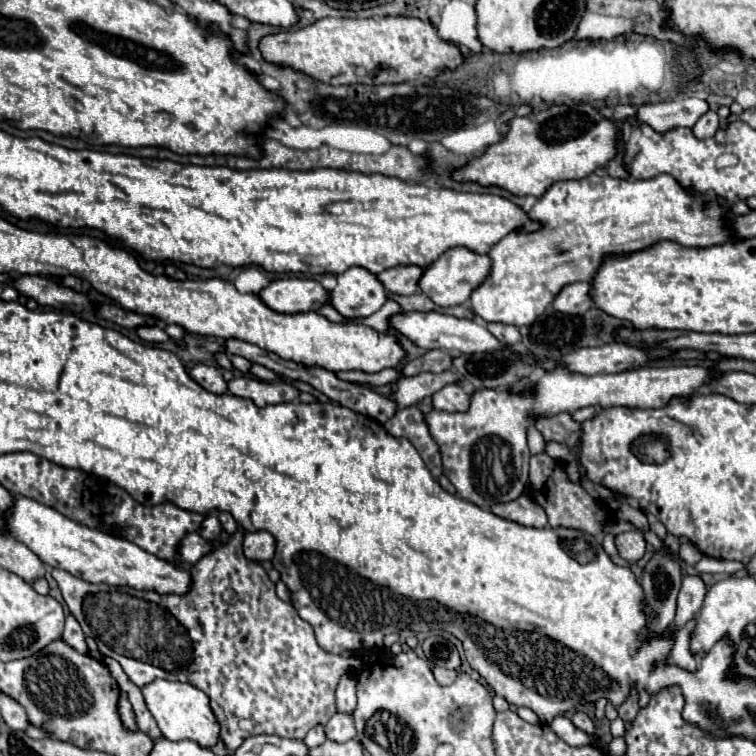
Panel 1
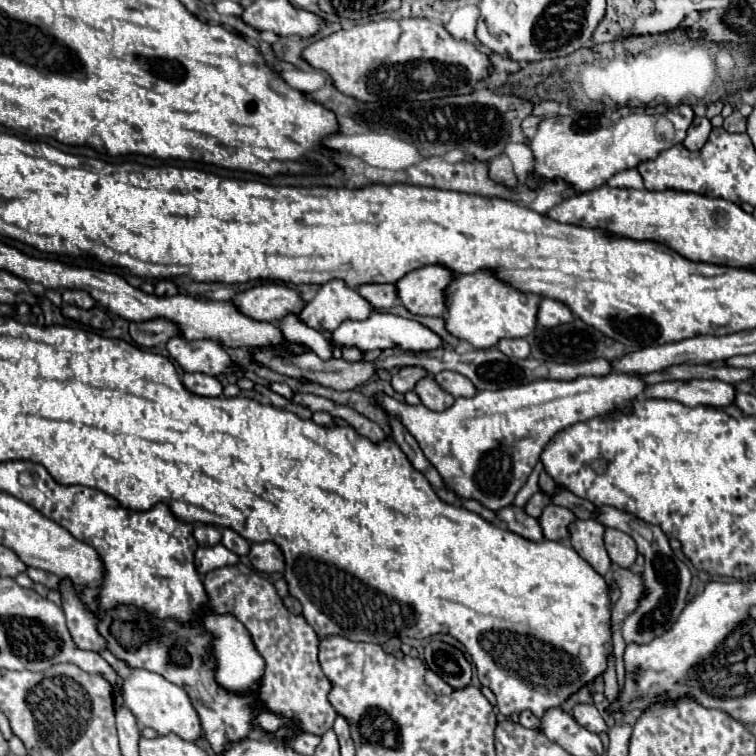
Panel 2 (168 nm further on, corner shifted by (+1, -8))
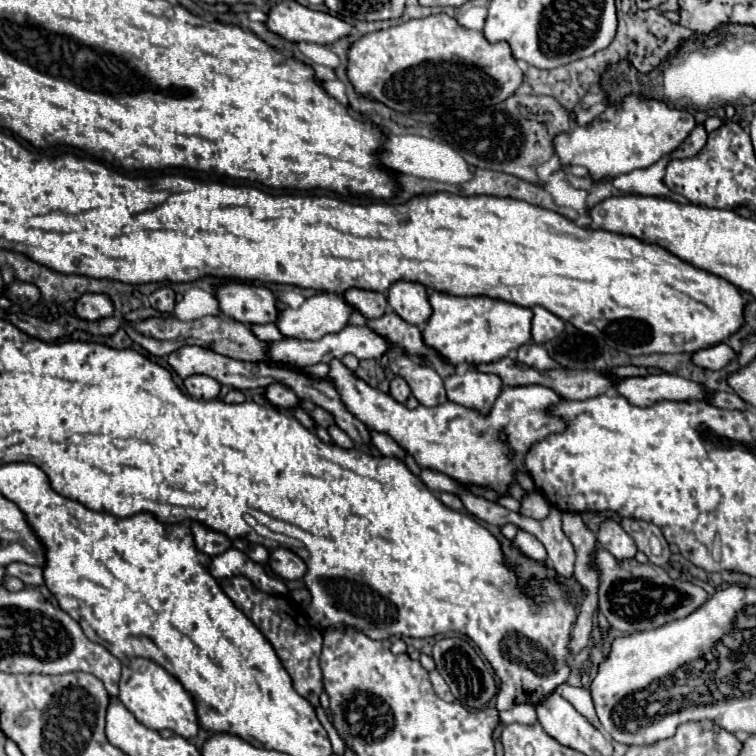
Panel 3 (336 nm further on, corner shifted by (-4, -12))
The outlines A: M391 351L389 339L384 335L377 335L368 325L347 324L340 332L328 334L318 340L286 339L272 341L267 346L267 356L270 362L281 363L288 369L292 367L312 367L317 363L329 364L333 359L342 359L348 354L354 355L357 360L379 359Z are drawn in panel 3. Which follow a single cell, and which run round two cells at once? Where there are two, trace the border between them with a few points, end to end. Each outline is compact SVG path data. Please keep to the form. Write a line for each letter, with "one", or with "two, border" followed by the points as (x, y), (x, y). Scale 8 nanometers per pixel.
A: one

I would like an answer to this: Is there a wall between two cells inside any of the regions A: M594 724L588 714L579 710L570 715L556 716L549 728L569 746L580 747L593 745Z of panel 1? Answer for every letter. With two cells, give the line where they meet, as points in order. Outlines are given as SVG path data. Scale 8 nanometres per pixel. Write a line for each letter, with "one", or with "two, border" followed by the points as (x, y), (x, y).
A: two, border (570, 715), (570, 720), (579, 729), (593, 736)

